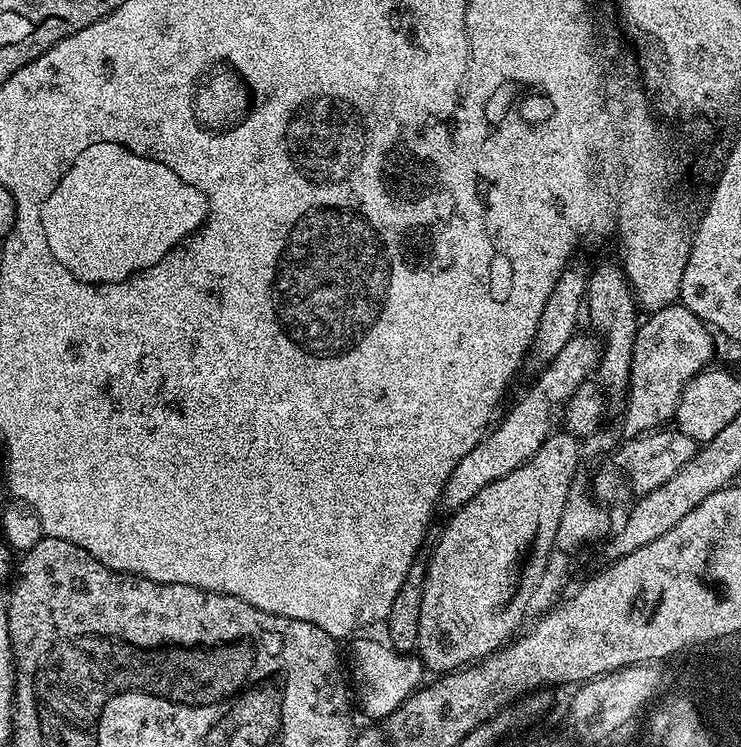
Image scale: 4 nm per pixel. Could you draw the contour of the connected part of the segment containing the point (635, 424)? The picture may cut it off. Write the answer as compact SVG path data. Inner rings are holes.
M680 303L669 304L666 307L655 309L645 323L637 327L634 350L631 356L631 378L626 392L628 406L624 416L624 436L635 439L661 427L666 420L675 417L677 398L684 388L684 384L697 373L703 371L712 361L714 342L710 336L711 331L694 313Z

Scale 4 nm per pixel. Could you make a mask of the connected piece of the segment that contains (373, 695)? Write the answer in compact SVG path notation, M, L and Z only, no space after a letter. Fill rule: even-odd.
M355 637L350 643L348 678L357 709L374 719L387 719L394 709L400 708L404 700L421 687L426 670L414 654L397 653L387 643L372 638Z

